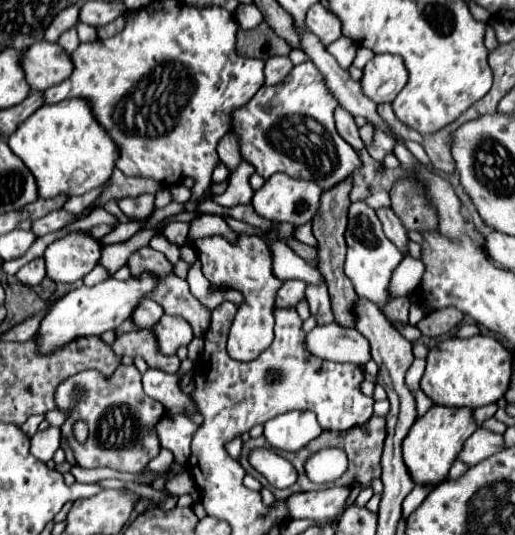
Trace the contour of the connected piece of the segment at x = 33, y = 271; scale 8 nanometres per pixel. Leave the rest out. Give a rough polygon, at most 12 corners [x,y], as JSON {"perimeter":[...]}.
{"perimeter":[[44,258],[18,270],[22,284],[38,286],[46,278]]}

